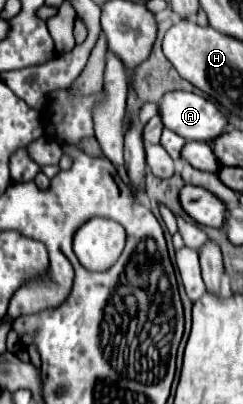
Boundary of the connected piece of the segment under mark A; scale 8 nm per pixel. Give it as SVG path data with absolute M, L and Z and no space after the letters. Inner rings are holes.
M185 91L165 93L159 103L159 117L165 129L187 141L213 141L227 125L211 101Z

